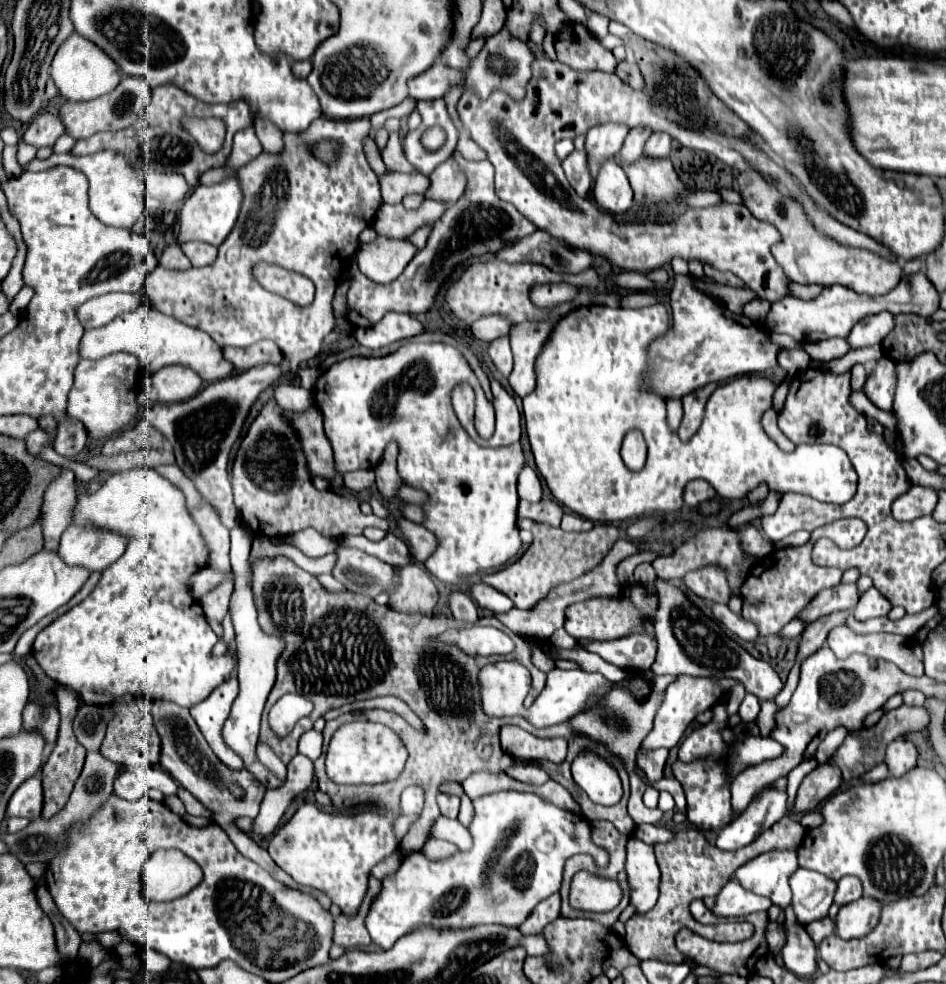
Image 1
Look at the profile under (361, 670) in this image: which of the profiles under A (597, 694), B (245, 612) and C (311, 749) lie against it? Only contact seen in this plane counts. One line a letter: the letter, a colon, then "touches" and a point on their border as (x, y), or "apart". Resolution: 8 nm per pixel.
A: touches (532, 723)
B: touches (268, 634)
C: touches (299, 738)

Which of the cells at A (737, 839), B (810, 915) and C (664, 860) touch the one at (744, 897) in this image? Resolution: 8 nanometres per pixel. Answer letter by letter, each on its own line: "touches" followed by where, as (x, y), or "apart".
A: apart
B: apart
C: touches (723, 886)

